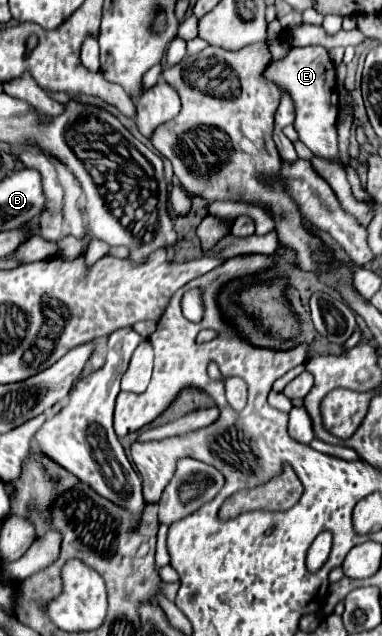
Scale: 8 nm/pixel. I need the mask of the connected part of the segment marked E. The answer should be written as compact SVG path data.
M292 46L288 54L280 60L272 60L264 78L276 84L280 90L288 92L296 106L294 128L300 140L314 152L314 156L322 156L326 160L334 160L338 156L338 88L336 88L336 66L328 56L324 46Z

